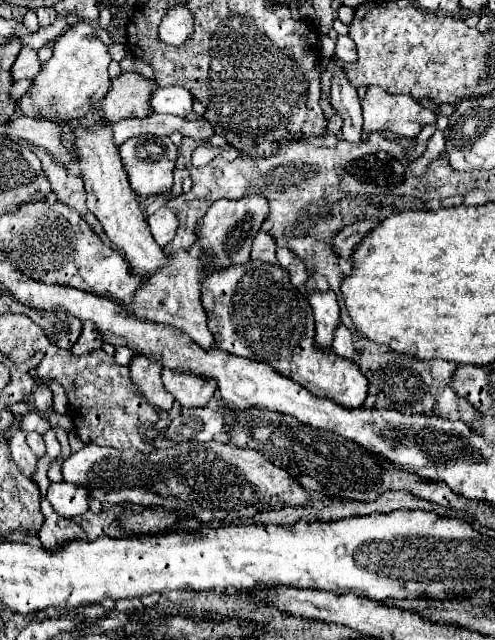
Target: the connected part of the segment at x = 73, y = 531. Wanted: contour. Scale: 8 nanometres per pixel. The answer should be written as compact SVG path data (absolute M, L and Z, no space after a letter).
M40 500L40 504L42 504L42 514L46 516L46 522L40 528L38 538L42 546L46 546L46 550L56 550L64 542L78 538L82 534L82 526L74 520L58 516L48 500Z

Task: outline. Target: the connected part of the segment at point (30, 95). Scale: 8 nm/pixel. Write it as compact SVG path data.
M80 22L68 28L54 42L54 56L42 64L38 76L24 96L20 96L18 106L30 118L46 120L80 120L98 108L98 102L106 96L110 88L108 76L110 54L100 42L90 24Z

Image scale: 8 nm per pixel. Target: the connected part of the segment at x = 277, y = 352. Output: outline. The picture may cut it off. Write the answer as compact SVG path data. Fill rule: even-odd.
M250 260L238 268L226 268L226 272L210 272L208 278L202 282L202 304L208 314L208 328L216 338L216 348L250 360L266 360L276 372L298 382L312 394L330 398L336 404L352 410L362 408L368 396L366 376L354 362L342 360L340 356L334 356L334 352L316 348L314 318L308 298L304 292L292 286L290 276L278 264L258 264Z

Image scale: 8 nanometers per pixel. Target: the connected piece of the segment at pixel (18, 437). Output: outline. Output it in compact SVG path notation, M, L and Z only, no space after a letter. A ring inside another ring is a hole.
M18 428L12 434L12 438L10 438L10 450L12 450L12 458L18 464L18 468L22 470L22 474L30 478L32 472L34 472L34 468L36 468L38 458L28 448L28 444L26 444L26 432L22 428Z

